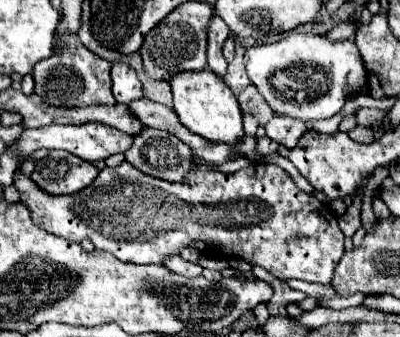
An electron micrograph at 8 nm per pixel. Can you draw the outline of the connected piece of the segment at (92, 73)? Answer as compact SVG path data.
M55 33L55 49L49 59L43 59L33 69L35 93L55 107L87 107L87 105L115 105L111 93L111 65L85 49L77 35Z

